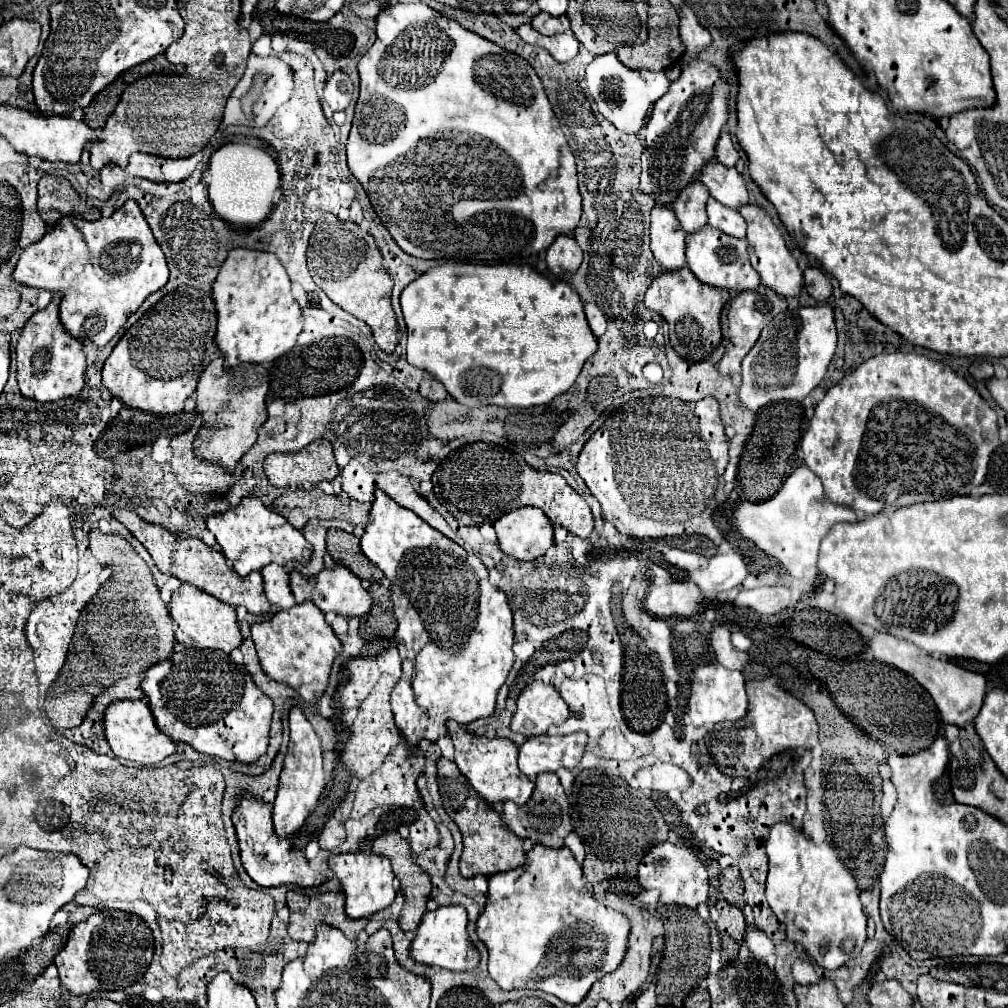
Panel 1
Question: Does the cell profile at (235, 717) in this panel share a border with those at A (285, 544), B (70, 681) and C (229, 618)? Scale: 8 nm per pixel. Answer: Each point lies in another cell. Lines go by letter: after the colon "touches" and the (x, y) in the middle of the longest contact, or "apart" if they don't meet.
A: apart
B: touches (149, 667)
C: touches (208, 648)

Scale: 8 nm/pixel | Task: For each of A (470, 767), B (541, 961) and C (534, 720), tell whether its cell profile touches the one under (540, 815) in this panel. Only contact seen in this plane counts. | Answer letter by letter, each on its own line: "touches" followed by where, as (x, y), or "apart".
A: touches (526, 801)
B: touches (549, 847)
C: apart

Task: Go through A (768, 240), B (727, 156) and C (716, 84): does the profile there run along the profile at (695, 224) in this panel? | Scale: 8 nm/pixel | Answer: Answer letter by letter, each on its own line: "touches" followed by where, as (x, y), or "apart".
A: apart
B: apart
C: touches (683, 189)

